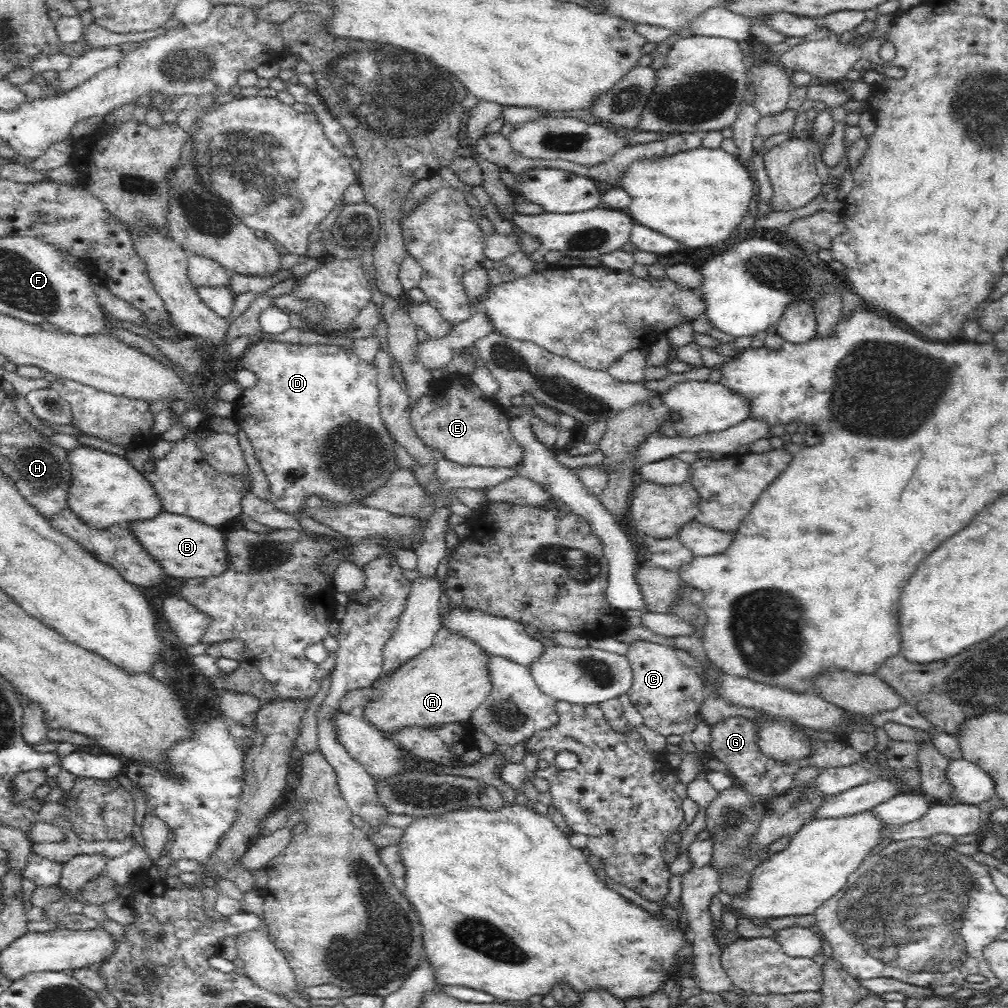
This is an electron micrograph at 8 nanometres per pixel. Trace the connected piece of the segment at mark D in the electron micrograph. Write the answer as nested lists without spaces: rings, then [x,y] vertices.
[[[256,339],[245,350],[244,355],[238,361],[238,366],[254,372],[257,376],[257,381],[253,387],[245,389],[241,395],[242,397],[236,402],[236,422],[238,422],[238,425],[243,429],[251,442],[255,452],[255,458],[268,479],[271,486],[271,495],[268,500],[275,508],[296,518],[303,513],[299,505],[308,496],[316,495],[325,497],[326,500],[337,501],[337,504],[352,504],[356,497],[366,496],[368,492],[374,492],[380,484],[386,482],[386,478],[390,476],[390,472],[394,472],[398,468],[393,448],[396,442],[391,438],[386,427],[384,427],[382,417],[380,416],[377,369],[374,364],[367,364],[350,350],[332,344],[306,346],[306,344],[284,344],[284,342]]]

